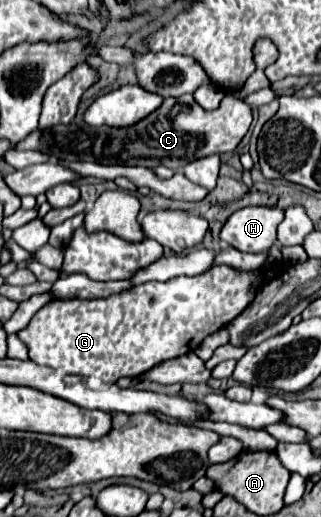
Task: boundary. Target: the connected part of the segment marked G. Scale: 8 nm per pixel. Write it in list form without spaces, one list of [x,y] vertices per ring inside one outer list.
[[[284,262],[270,266],[268,270],[250,272],[236,270],[232,266],[214,266],[200,276],[178,276],[166,282],[146,282],[134,286],[130,292],[114,294],[102,300],[54,300],[38,310],[30,324],[18,332],[18,336],[28,344],[30,360],[36,364],[44,364],[66,374],[96,376],[102,382],[116,382],[122,376],[136,378],[160,362],[196,350],[206,336],[228,326],[230,320],[236,318],[254,300],[258,288],[264,282],[278,278],[278,274],[282,274],[286,268],[288,266]]]

